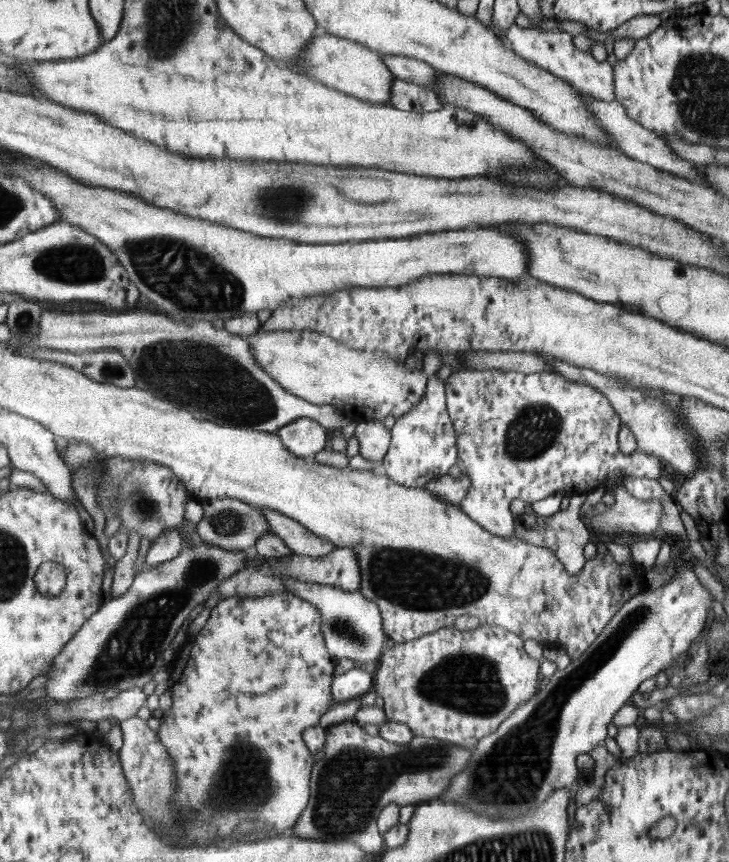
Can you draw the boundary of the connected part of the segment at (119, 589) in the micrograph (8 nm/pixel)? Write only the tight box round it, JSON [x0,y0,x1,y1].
[111,532,141,598]

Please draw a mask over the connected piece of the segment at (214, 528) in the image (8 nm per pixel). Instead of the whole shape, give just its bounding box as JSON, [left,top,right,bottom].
[197,498,272,553]

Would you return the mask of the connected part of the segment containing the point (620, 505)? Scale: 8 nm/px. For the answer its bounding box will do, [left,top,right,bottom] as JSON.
[582,486,663,537]

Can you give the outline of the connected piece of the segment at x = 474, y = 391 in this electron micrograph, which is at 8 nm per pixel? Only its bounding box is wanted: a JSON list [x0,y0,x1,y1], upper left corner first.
[444,368,664,538]

